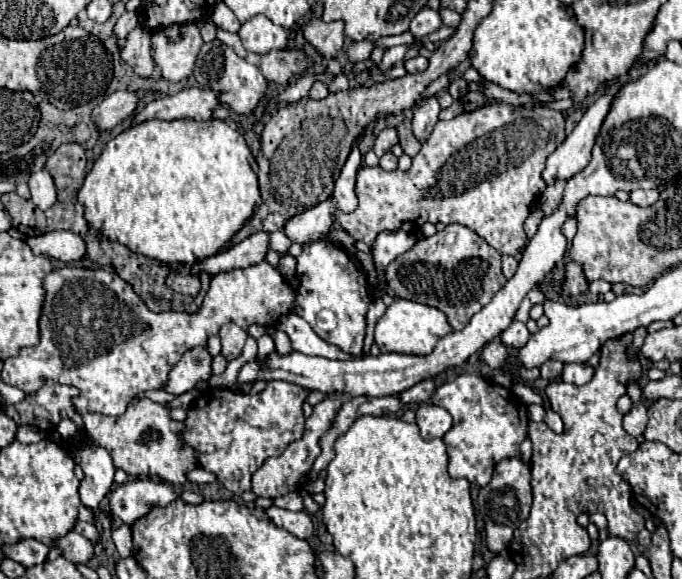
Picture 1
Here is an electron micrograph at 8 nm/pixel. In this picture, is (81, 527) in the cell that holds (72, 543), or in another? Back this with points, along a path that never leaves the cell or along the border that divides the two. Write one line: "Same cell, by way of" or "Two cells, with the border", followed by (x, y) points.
Two cells, with the border (74, 530), (76, 533), (80, 533), (80, 535), (83, 535), (84, 537), (86, 537), (86, 539), (89, 539), (93, 544), (97, 546)

